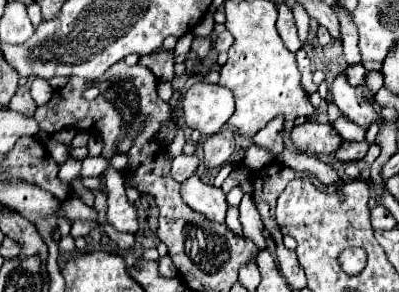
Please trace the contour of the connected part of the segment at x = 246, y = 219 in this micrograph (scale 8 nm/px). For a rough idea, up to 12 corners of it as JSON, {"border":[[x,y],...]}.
{"border":[[243,195],[239,205],[245,235],[263,251],[263,223],[251,201]]}

